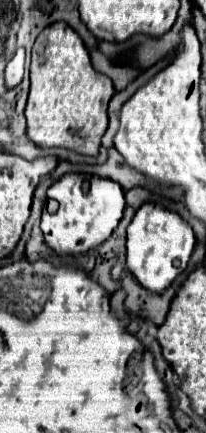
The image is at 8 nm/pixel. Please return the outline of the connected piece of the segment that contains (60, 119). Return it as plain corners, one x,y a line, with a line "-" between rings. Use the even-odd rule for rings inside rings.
63,21
49,25
37,37
33,49
37,51
39,61
31,59
31,91
29,91
29,101
27,101
27,107
25,107
29,139
41,149
63,147
63,149
69,149
69,151
75,151
75,153
81,153
81,155
97,157
99,147
101,147
101,137
107,129
107,103
115,93
111,79
93,69
85,43

